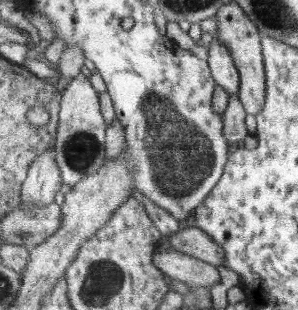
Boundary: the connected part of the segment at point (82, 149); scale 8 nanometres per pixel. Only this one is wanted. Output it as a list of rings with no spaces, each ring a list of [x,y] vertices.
[[[81,72],[66,88],[62,96],[59,129],[55,147],[56,162],[62,170],[64,183],[70,187],[78,184],[105,164],[107,156],[107,119],[101,110],[100,94],[94,90],[89,74]]]

